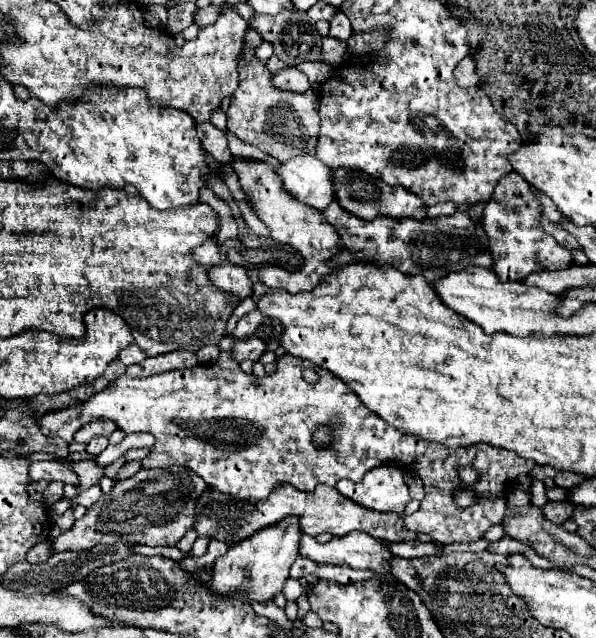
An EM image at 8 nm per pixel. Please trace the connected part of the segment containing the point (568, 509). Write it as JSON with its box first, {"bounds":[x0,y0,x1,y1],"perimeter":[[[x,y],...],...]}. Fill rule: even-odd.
{"bounds":[544,501,574,525],"perimeter":[[[548,501],[544,507],[544,515],[546,519],[554,521],[556,525],[562,525],[564,521],[568,521],[572,517],[572,511],[574,511],[574,505],[568,503],[568,501],[560,501],[560,503],[554,503],[554,501]]]}

